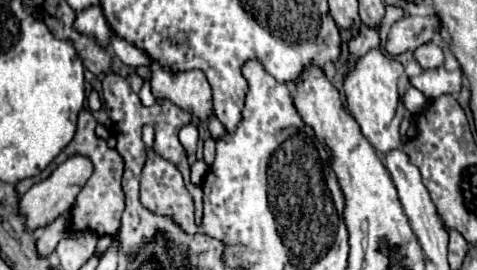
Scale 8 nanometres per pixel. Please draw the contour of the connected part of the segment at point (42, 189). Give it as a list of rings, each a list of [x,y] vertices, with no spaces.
[[[72,156],[72,160],[62,162],[46,180],[34,184],[18,202],[18,210],[24,216],[28,230],[44,228],[46,224],[54,222],[64,212],[68,212],[72,208],[78,192],[82,190],[82,186],[90,178],[90,174],[92,174],[92,162],[84,156]]]

